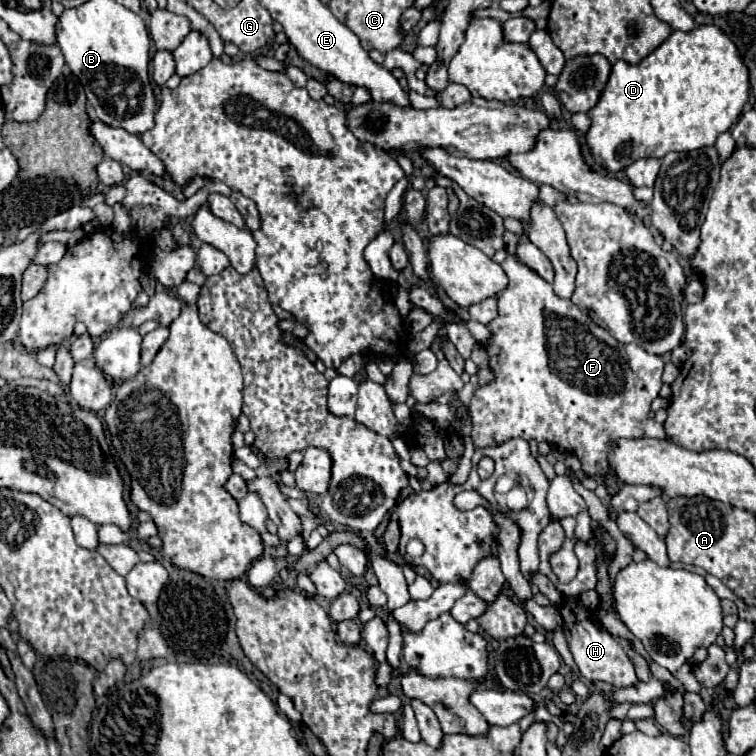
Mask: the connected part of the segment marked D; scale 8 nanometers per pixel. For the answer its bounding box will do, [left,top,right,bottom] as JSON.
[587,25,751,171]

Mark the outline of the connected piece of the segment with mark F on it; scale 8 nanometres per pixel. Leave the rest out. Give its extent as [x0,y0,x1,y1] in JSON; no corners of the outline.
[469,255,651,477]

